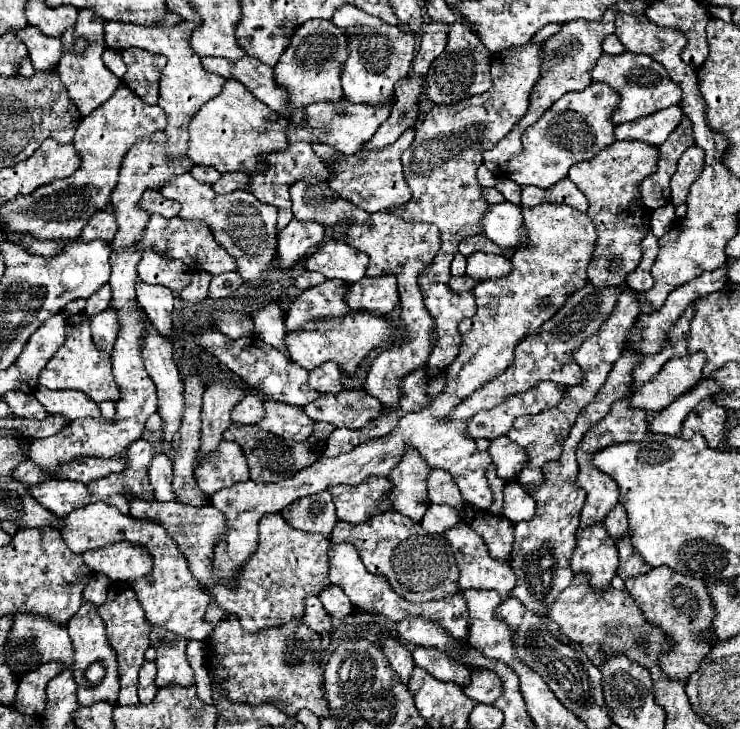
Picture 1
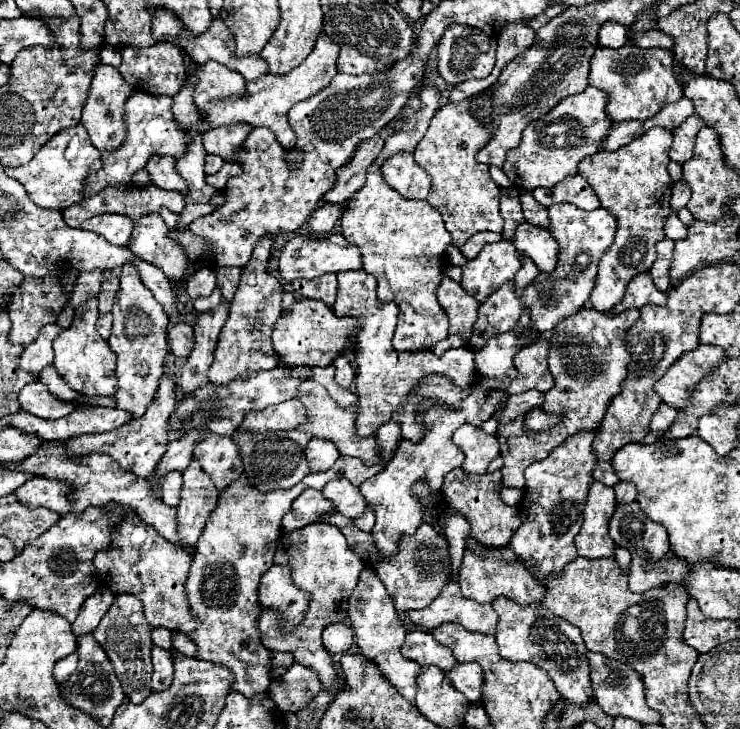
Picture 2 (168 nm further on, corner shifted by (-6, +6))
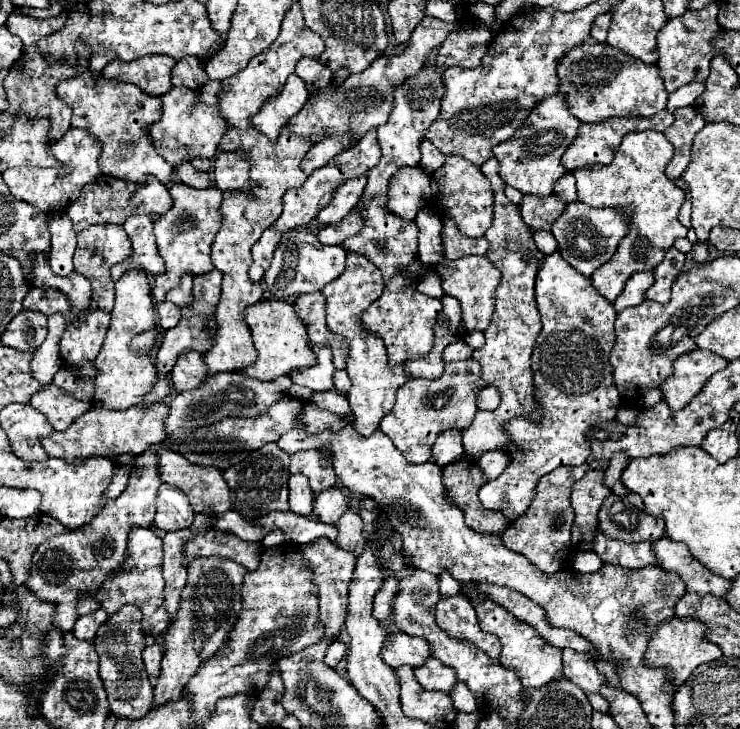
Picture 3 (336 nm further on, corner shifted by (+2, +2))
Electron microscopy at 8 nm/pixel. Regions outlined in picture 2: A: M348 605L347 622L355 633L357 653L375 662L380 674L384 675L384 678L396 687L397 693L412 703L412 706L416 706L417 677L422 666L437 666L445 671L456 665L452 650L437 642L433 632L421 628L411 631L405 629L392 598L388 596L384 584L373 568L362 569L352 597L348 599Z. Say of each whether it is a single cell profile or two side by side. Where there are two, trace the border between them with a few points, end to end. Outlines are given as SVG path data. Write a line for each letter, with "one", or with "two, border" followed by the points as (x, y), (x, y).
A: two, border (408, 630), (401, 643), (400, 652), (408, 659), (415, 661), (420, 667)

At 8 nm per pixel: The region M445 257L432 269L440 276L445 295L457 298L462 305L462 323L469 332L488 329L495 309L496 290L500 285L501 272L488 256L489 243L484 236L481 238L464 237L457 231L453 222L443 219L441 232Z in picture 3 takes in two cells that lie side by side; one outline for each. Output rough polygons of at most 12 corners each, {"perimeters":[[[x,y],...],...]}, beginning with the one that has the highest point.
{"perimeters":[[[443,219],[443,252],[448,260],[486,255],[489,243],[464,237]],[[485,255],[431,269],[460,301],[469,332],[487,330],[500,269]]]}

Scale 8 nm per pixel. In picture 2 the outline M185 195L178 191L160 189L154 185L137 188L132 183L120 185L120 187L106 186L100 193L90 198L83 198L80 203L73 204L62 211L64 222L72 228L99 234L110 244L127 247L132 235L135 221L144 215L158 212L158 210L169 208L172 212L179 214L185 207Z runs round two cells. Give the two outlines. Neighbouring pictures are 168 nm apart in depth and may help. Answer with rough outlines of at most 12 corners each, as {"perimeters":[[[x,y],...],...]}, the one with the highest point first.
{"perimeters":[[[154,185],[106,186],[62,211],[80,228],[100,214],[138,221],[169,208],[179,214],[185,195]],[[100,214],[80,228],[127,247],[134,229],[123,214]]]}

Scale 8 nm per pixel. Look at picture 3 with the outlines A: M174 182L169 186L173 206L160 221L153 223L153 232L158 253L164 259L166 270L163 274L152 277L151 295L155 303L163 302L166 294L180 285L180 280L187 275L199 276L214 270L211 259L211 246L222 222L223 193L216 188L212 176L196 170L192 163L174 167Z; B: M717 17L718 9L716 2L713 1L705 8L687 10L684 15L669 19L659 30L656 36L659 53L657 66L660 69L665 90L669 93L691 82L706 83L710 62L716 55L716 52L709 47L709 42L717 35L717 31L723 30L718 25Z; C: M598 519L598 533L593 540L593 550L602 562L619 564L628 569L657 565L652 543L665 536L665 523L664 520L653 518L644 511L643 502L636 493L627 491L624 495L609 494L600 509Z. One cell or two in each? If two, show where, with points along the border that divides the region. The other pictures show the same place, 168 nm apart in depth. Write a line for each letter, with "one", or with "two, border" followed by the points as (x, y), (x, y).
A: two, border (175, 180), (179, 180), (194, 188), (213, 186)
B: one
C: two, border (598, 532), (603, 533), (607, 537), (628, 543), (640, 541), (651, 543)

